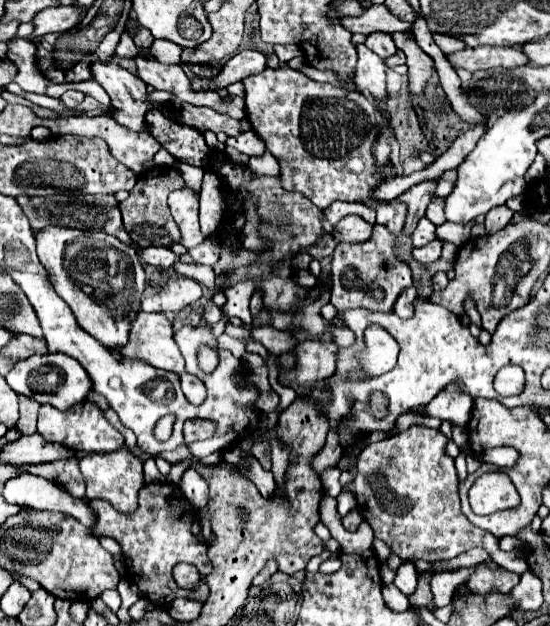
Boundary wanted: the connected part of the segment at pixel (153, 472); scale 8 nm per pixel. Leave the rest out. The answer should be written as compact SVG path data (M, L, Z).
M149 457L145 463L143 463L143 473L145 473L145 481L147 483L161 483L161 473L157 471L157 465L155 465L155 459Z

